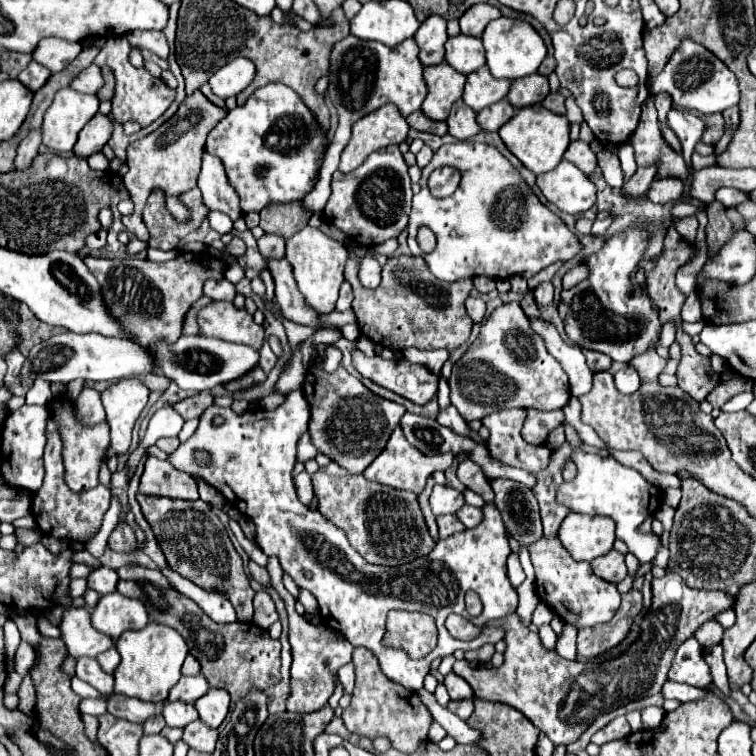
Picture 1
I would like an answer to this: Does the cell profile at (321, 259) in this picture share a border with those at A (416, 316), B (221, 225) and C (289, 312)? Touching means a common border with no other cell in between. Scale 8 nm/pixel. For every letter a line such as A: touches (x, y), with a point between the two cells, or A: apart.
A: touches (344, 270)
B: apart
C: touches (298, 288)

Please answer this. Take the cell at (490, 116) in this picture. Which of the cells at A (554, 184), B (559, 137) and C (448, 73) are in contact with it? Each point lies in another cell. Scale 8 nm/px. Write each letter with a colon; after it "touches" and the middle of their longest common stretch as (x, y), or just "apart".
A: apart
B: touches (507, 120)
C: apart

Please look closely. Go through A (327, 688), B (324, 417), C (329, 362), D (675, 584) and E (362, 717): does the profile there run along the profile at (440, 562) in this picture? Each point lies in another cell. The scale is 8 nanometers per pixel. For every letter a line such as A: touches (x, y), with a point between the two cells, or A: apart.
A: touches (279, 562)
B: touches (309, 418)
C: apart
D: touches (504, 615)
E: touches (383, 671)

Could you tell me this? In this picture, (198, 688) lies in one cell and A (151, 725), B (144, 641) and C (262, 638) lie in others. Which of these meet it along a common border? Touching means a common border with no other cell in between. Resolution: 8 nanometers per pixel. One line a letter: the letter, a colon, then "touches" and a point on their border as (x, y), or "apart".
A: apart
B: touches (173, 686)
C: touches (205, 679)

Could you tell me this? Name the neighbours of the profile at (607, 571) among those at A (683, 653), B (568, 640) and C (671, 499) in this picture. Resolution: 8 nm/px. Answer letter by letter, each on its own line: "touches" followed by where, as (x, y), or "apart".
A: apart
B: apart
C: apart

